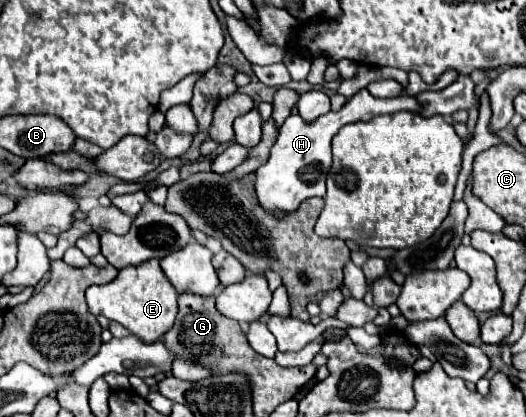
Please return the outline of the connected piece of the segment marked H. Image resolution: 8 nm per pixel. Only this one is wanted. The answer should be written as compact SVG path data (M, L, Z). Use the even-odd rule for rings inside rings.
M366 89L358 91L354 97L348 99L348 103L338 111L330 111L322 115L322 119L316 119L314 123L304 123L300 115L290 115L284 125L280 127L278 139L270 147L268 161L256 171L254 179L254 191L258 197L260 207L270 215L280 213L292 213L298 209L298 205L304 199L310 197L324 197L326 195L326 173L332 165L332 153L330 153L330 141L332 137L342 129L342 125L354 123L354 121L368 121L374 115L382 113L398 113L398 111L418 111L420 105L414 97L390 97L390 99L376 99Z

